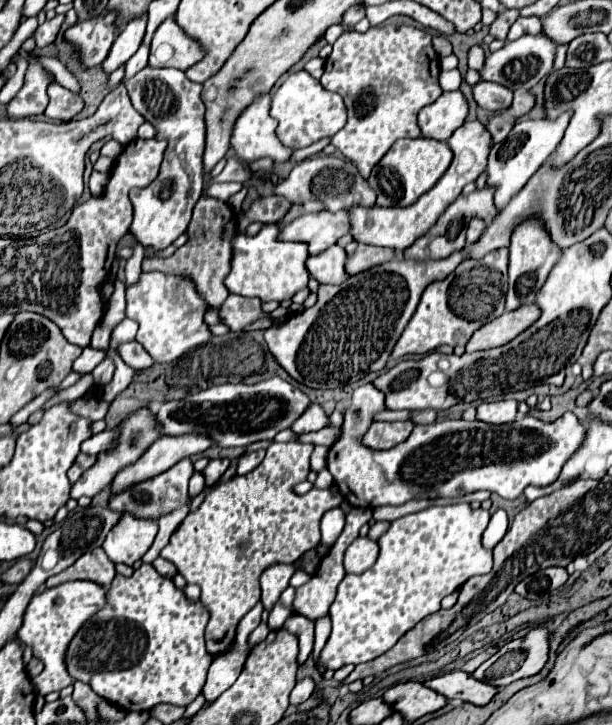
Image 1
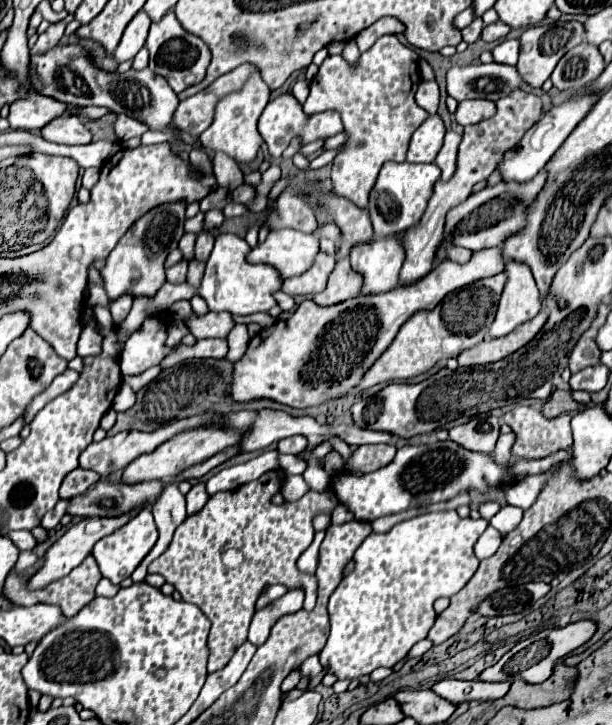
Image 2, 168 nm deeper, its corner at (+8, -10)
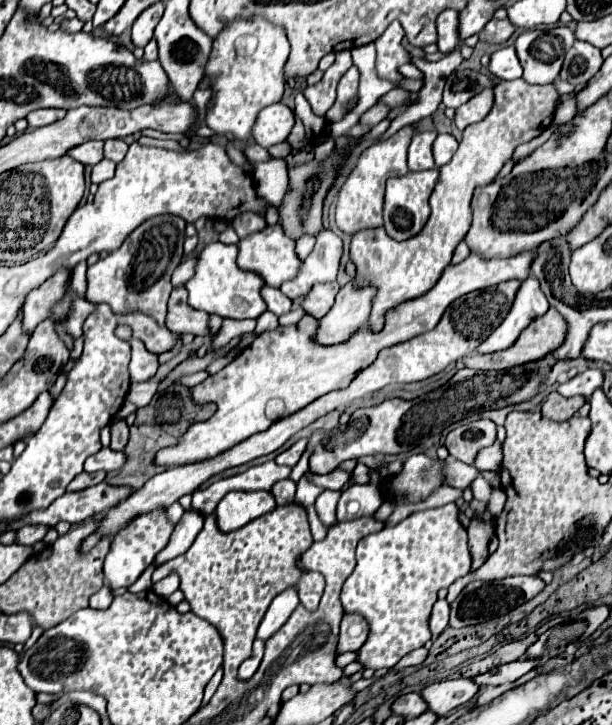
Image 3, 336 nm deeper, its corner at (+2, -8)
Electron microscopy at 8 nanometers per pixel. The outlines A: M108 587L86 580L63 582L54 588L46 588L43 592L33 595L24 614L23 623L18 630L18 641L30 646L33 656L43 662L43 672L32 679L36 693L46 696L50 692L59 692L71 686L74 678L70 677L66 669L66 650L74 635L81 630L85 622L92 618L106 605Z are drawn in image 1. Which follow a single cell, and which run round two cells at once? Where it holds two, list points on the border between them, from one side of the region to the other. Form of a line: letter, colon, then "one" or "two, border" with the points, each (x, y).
A: one

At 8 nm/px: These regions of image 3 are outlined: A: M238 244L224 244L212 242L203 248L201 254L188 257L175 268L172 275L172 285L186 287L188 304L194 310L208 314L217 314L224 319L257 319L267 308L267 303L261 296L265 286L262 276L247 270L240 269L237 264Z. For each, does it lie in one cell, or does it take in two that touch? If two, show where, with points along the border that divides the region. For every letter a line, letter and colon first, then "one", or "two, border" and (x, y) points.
A: two, border (198, 257), (195, 271), (184, 285)

